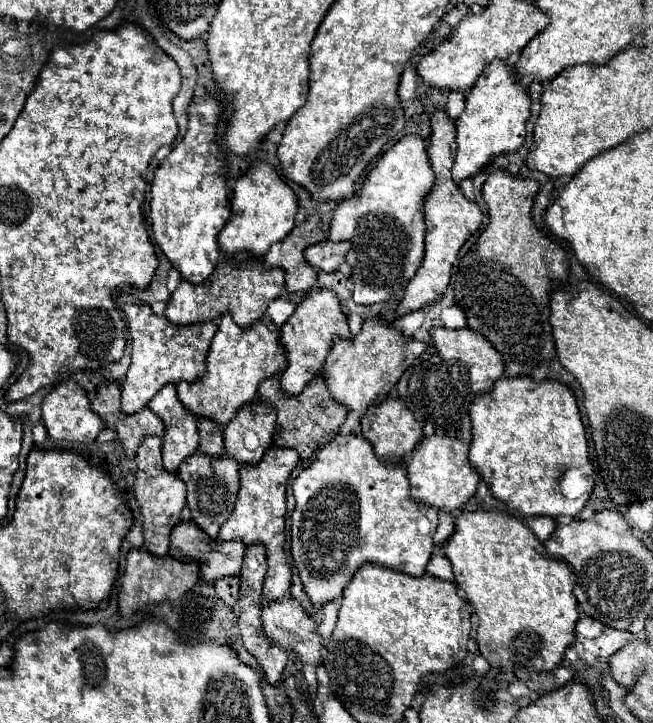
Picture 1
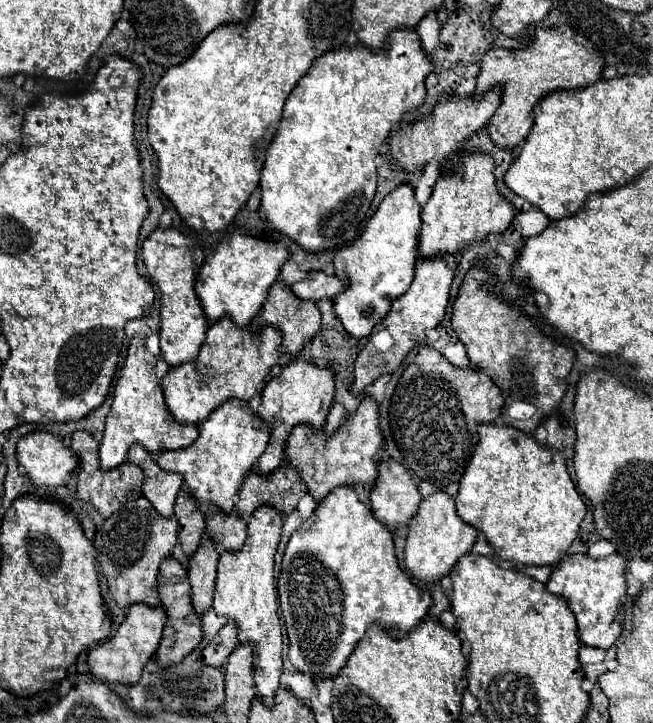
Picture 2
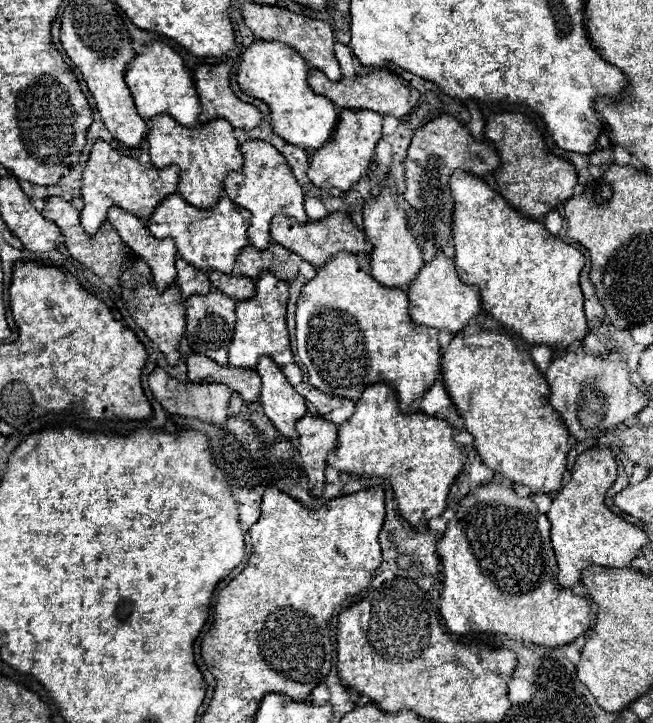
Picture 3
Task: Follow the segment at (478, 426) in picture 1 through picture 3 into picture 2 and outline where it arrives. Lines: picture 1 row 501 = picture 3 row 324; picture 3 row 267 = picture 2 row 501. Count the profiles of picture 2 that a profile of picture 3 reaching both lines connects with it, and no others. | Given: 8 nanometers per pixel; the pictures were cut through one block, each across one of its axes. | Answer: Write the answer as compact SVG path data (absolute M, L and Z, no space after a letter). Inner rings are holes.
M482 424L474 456L460 480L456 512L466 524L484 532L498 558L520 566L558 566L578 534L580 522L586 514L586 504L574 488L560 452L542 448L532 436L516 428Z

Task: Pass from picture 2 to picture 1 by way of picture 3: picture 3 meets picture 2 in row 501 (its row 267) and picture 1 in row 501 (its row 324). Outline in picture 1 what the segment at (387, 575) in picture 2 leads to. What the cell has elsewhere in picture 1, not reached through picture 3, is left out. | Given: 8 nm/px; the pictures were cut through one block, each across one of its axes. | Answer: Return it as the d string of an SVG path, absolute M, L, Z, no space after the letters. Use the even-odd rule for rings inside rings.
M354 432L336 434L330 442L326 442L324 448L318 450L316 460L298 474L298 478L292 484L292 492L294 492L294 498L296 498L296 510L294 510L292 518L290 518L292 520L292 530L290 530L290 534L292 534L292 558L294 558L294 564L296 564L298 572L300 572L300 580L304 584L304 590L306 590L306 594L310 596L310 600L316 606L324 606L326 602L340 598L344 588L352 580L354 572L364 562L376 562L376 564L382 564L386 568L394 568L394 570L410 574L410 576L422 576L426 572L426 564L428 564L428 560L432 556L432 548L434 548L434 532L436 532L436 526L438 526L438 510L432 510L432 506L420 506L420 502L412 502L412 496L408 494L406 466L402 462L382 462L374 454L372 444L364 436L354 434Z

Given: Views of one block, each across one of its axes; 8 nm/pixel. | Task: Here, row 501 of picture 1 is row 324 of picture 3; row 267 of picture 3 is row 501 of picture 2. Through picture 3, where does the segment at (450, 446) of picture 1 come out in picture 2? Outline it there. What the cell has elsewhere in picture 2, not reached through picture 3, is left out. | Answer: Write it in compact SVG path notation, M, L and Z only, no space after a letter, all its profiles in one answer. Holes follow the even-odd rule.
M434 492L422 500L416 516L408 526L408 540L404 548L404 564L410 574L426 584L440 582L476 542L476 530L468 526L454 510L454 500L446 492Z

